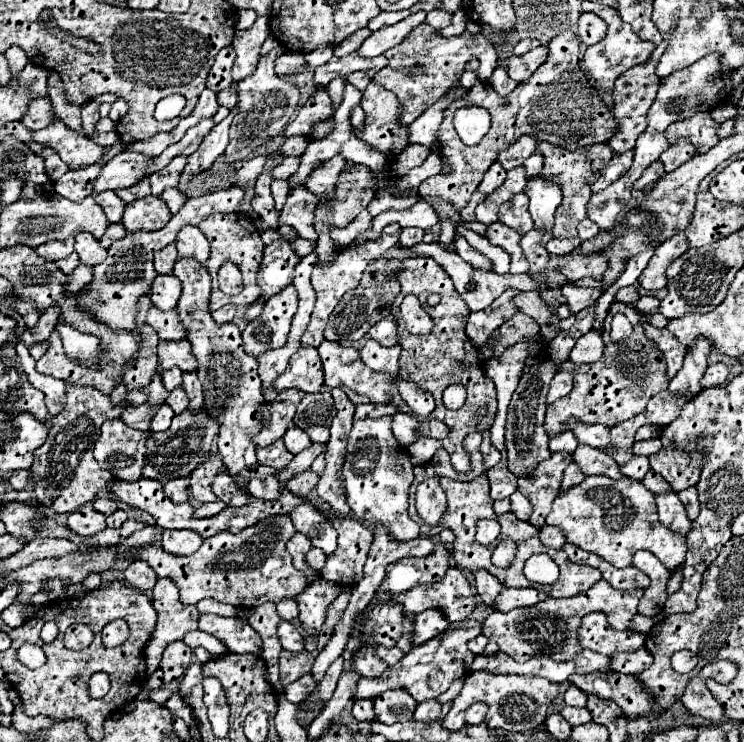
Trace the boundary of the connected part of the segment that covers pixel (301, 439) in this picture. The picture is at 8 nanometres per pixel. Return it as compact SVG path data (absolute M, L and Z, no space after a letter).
M298 427L288 429L282 439L284 439L284 443L286 443L286 449L288 449L292 455L298 455L300 451L304 451L304 449L308 449L308 447L312 445L312 441L308 439L308 435L306 435L302 429L298 429Z

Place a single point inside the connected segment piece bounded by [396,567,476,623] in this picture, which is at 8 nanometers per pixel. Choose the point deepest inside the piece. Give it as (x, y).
(453, 596)

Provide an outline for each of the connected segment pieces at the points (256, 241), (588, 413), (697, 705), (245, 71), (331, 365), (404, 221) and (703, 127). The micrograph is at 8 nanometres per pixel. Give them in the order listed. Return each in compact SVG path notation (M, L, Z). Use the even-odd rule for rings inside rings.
M216 213L216 215L206 217L198 227L206 235L206 239L210 241L210 257L208 257L208 263L206 263L206 269L212 275L212 293L210 293L210 299L208 299L210 311L216 311L216 309L220 309L220 307L224 307L228 303L234 303L234 305L250 305L250 303L258 301L258 297L260 297L260 285L256 281L256 273L258 273L260 263L262 263L264 243L260 239L260 233L256 229L256 225L246 215L242 215L242 213ZM226 261L232 261L240 269L240 273L244 277L244 281L246 281L246 287L244 287L242 295L228 297L228 295L224 295L218 289L216 275L218 275L218 269Z
M614 301L604 321L602 339L604 339L602 357L596 363L578 365L574 371L572 391L566 397L558 399L556 403L548 405L544 429L550 437L566 431L564 423L568 423L568 419L580 419L580 423L588 423L588 425L602 423L606 427L614 427L642 413L646 409L648 399L668 387L664 355L658 351L658 347L650 339L644 337L644 329L640 325L640 313L636 309ZM616 313L624 313L628 321L634 325L634 333L630 335L628 341L622 341L622 343L610 341L610 321Z
M708 663L702 671L698 671L688 681L686 691L682 695L682 703L692 715L698 715L698 717L704 717L704 719L712 719L712 721L724 717L724 709L710 695L708 687L706 687L706 679L714 677L714 675L722 675L722 667L718 667L716 663Z
M258 17L256 23L246 31L240 31L240 29L234 31L232 47L236 51L236 59L234 59L234 69L232 69L232 75L234 75L232 87L236 87L236 83L242 77L254 73L256 61L260 57L260 47L268 35L270 35L270 19L268 17Z
M324 341L318 347L320 359L324 363L324 383L328 389L340 387L344 389L344 393L350 397L350 401L354 405L360 403L392 403L398 405L402 411L406 409L406 405L402 403L400 395L396 395L396 383L392 383L392 379L386 379L386 375L378 375L376 371L364 367L358 351L354 347L344 347L340 343L332 343L332 341Z
M420 201L420 203L416 203L416 207L406 209L406 211L384 211L372 219L372 227L364 235L358 235L350 243L350 247L366 243L368 239L378 239L382 235L382 229L388 223L400 223L400 227L418 227L418 229L428 231L438 223L438 215L434 213L432 205L426 201Z
M696 113L694 117L690 117L686 121L672 123L672 127L668 127L668 131L666 131L666 137L668 137L670 145L684 139L684 141L692 143L698 153L710 151L710 147L714 147L720 141L718 123L710 117L710 113Z

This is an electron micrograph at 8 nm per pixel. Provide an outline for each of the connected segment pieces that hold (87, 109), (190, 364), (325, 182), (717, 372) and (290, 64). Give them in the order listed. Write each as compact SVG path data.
M88 101L86 105L82 105L82 125L84 125L86 133L92 133L96 129L96 123L100 119L98 107L100 105L96 101Z
M160 341L158 359L162 369L180 367L182 371L196 371L196 357L192 355L192 345L184 341Z
M336 155L332 157L330 161L326 161L322 167L314 169L312 175L308 177L306 181L306 189L310 193L314 193L318 199L334 199L334 193L336 193L336 181L338 181L338 175L340 171L346 167L346 159L342 155Z
M716 363L712 367L706 369L704 377L702 377L702 385L704 387L716 387L716 385L724 385L728 381L728 367L724 363Z
M284 53L274 61L274 71L278 75L290 75L290 73L302 69L302 65L306 65L302 53Z

